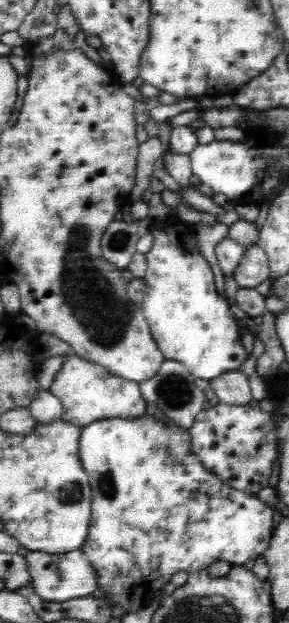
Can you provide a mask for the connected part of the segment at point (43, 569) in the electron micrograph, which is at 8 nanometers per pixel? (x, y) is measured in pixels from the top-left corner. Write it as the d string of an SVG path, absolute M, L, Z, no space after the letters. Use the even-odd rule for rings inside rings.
M81 549L59 554L27 551L24 552L24 558L28 564L27 568L32 578L32 586L44 602L63 603L70 599L86 597L97 589L96 572L93 571L92 564L86 559Z

